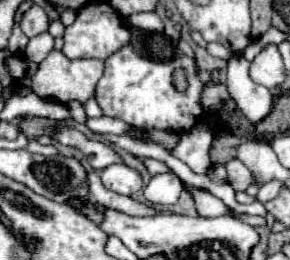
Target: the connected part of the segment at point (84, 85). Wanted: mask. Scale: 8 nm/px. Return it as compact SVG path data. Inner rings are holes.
M52 51L40 65L36 75L32 77L32 91L42 99L52 99L62 105L68 105L68 101L80 101L82 105L94 97L94 87L98 79L102 77L104 63L100 59L80 59L70 61L60 51Z

